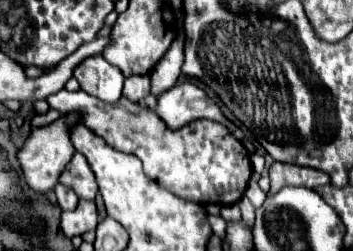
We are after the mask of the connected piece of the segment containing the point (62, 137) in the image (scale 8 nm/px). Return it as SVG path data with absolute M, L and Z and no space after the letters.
M64 114L62 118L54 120L48 126L38 126L30 130L30 136L26 138L22 150L18 152L18 160L28 184L34 190L46 192L58 184L58 176L62 174L64 166L70 162L72 154L76 152L72 146L72 140L68 138L68 126L74 126L76 122L80 122L80 114Z

